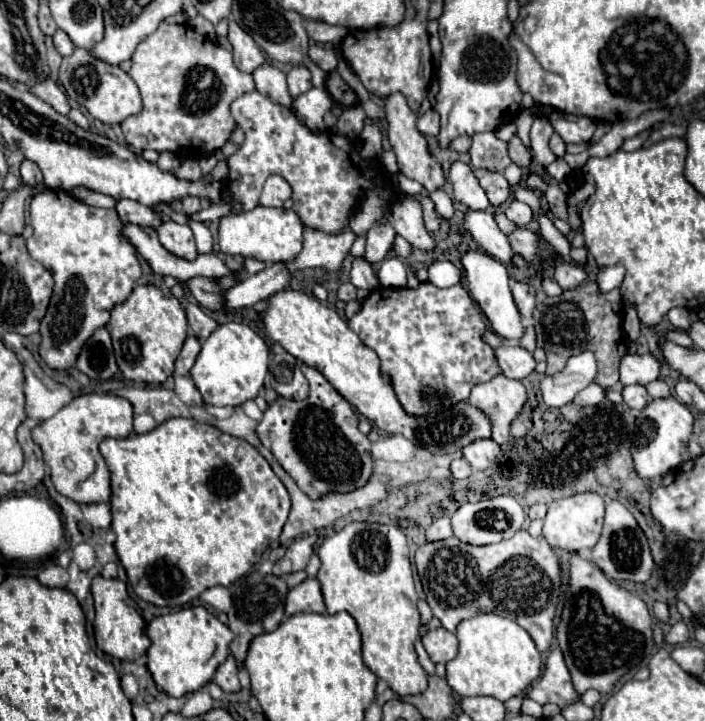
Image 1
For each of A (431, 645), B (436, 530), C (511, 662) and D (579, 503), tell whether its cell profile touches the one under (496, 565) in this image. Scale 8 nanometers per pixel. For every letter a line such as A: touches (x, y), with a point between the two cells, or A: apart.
A: touches (448, 629)
B: touches (439, 540)
C: touches (508, 619)
D: touches (546, 540)

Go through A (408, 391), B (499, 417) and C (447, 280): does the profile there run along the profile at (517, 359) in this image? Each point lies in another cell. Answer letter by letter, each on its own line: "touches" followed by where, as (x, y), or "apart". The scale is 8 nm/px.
A: touches (497, 361)
B: touches (509, 377)
C: apart

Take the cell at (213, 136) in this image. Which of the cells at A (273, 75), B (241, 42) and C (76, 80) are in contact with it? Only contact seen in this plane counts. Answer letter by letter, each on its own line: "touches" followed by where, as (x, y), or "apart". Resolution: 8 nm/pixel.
A: touches (254, 81)
B: touches (237, 67)
C: touches (140, 97)

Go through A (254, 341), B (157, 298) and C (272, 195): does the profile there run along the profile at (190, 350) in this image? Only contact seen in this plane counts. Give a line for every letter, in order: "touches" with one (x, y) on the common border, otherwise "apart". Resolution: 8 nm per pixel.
A: touches (195, 359)
B: touches (179, 353)
C: apart

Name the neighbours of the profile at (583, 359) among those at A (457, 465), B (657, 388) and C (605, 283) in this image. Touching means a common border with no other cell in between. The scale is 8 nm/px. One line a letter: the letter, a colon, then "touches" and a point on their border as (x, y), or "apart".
A: apart
B: apart
C: apart

